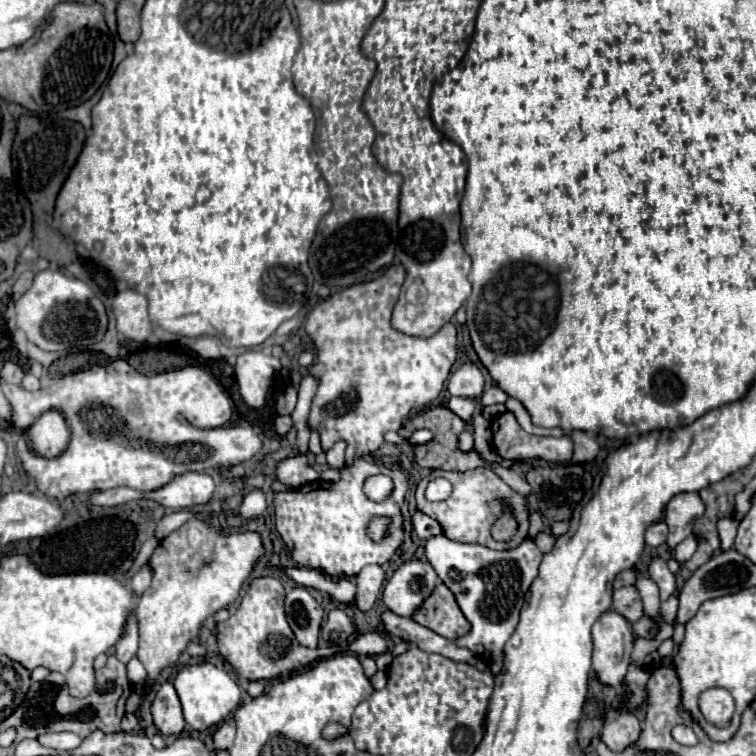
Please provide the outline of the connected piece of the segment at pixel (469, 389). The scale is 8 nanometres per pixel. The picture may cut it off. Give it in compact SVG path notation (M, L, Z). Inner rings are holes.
M474 364L460 366L448 378L448 392L460 398L478 398L484 388L484 376Z

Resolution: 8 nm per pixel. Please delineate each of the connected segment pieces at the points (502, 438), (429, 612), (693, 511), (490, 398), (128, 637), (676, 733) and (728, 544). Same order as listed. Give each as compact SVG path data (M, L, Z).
M504 412L496 418L492 428L494 446L502 458L508 460L544 460L544 462L568 462L572 460L572 440L552 436L532 436L520 428L512 412Z
M442 582L436 586L432 596L426 600L426 604L418 608L414 620L448 640L462 638L470 632L470 622L462 614L456 596Z
M678 494L666 506L666 524L670 528L668 546L676 548L684 538L692 534L694 520L704 514L704 504L698 494Z
M492 386L490 390L486 390L484 394L482 394L482 406L492 406L492 404L504 404L506 402L506 394L498 388L498 386Z
M130 616L128 624L126 624L126 632L122 634L122 640L118 640L116 644L116 652L114 656L122 662L128 664L132 660L132 656L138 650L138 628L136 628L136 618Z
M676 726L676 728L672 730L672 736L674 736L674 740L680 742L682 746L696 746L696 744L698 744L696 734L694 734L692 728L688 728L688 726Z
M726 518L718 522L718 532L720 532L721 550L733 548L734 539L737 534L739 521Z

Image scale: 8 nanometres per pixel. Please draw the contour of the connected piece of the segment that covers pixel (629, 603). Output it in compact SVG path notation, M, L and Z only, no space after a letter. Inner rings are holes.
M626 586L626 588L616 590L612 610L618 612L620 616L624 616L630 624L640 620L642 618L642 600L640 600L636 586Z

